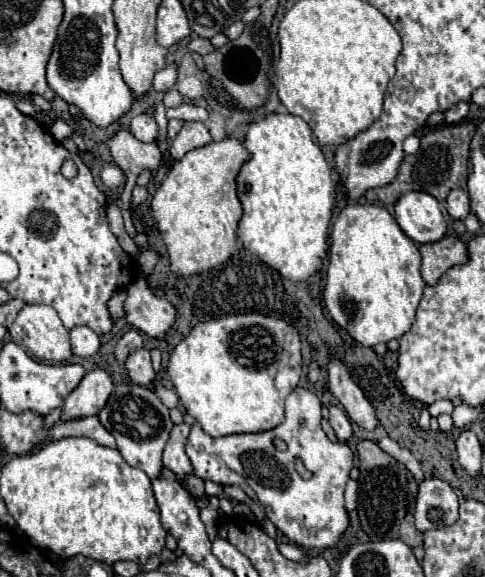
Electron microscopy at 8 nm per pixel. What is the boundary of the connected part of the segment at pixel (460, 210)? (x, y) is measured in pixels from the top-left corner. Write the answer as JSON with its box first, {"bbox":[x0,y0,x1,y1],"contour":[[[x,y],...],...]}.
{"bbox":[447,189,469,219],"contour":[[[453,189],[453,193],[449,193],[447,197],[447,213],[453,219],[465,219],[469,215],[469,195],[463,189]]]}

